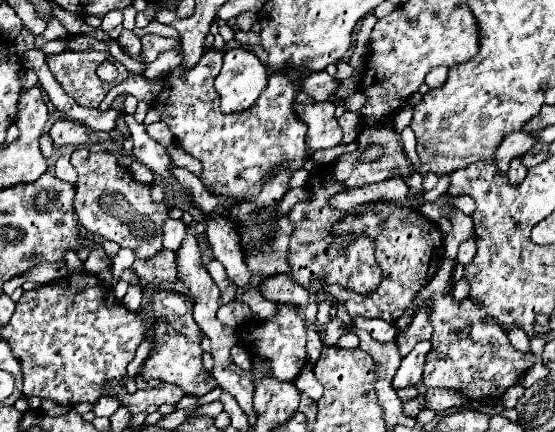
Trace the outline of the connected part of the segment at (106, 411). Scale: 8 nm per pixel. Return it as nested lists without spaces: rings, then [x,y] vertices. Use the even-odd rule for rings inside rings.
[[[102,396],[96,404],[94,404],[94,414],[96,416],[112,416],[116,410],[118,410],[120,402],[116,402],[114,396]]]

